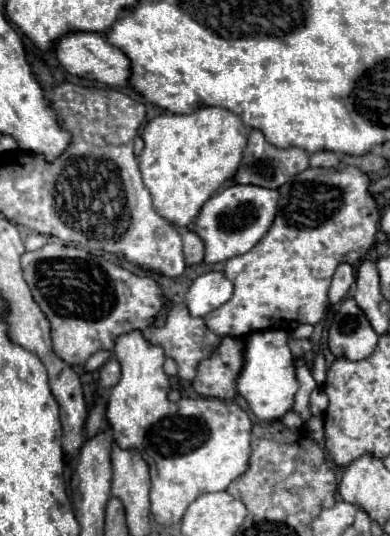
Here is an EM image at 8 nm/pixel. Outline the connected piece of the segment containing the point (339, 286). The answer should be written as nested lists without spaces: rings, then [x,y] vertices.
[[[348,263],[338,265],[334,277],[332,277],[332,285],[330,285],[330,303],[340,303],[340,299],[350,291],[352,283],[356,281],[356,273],[354,267]]]

